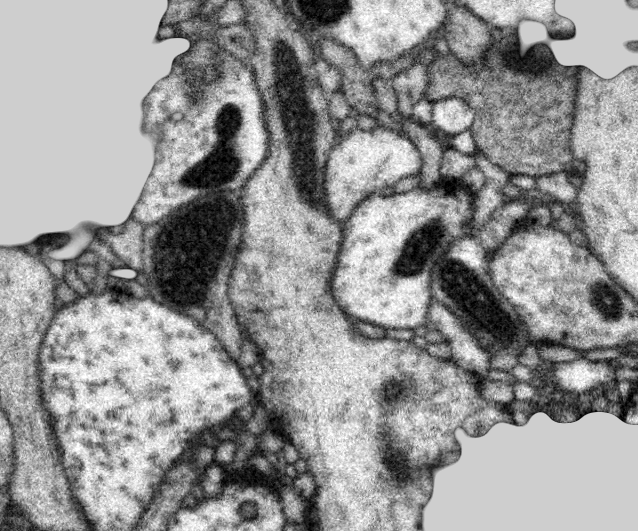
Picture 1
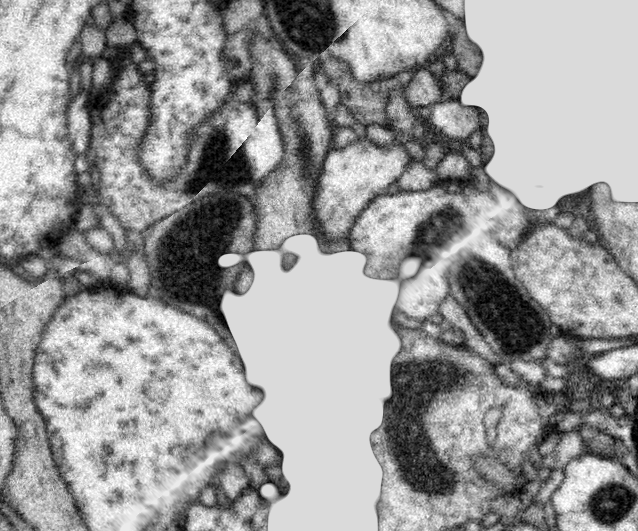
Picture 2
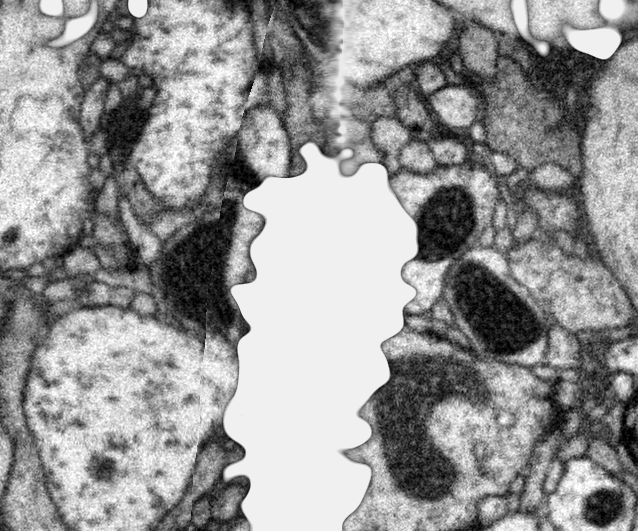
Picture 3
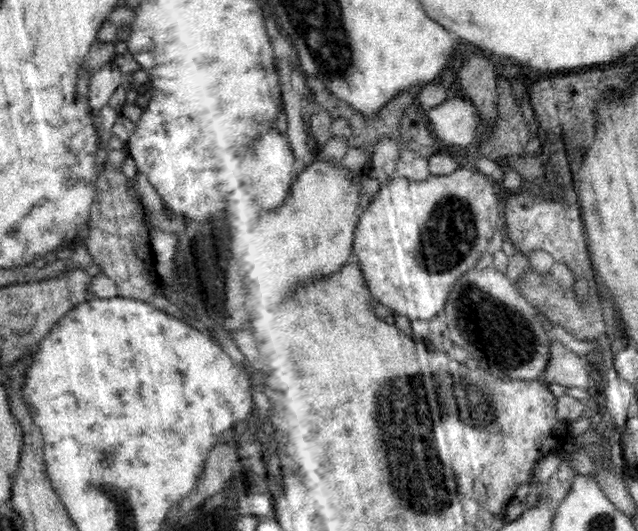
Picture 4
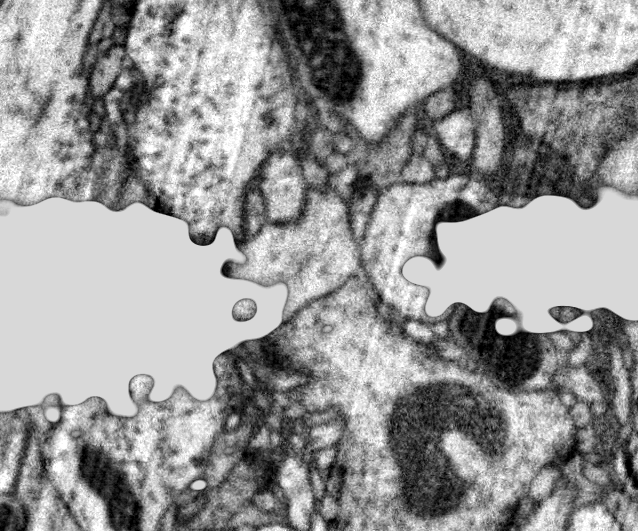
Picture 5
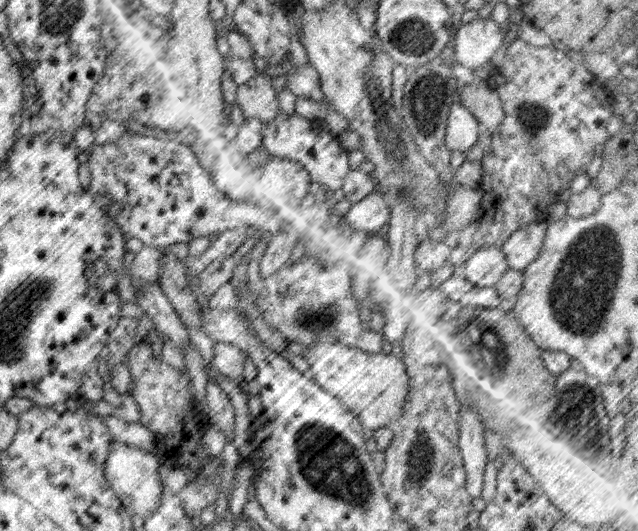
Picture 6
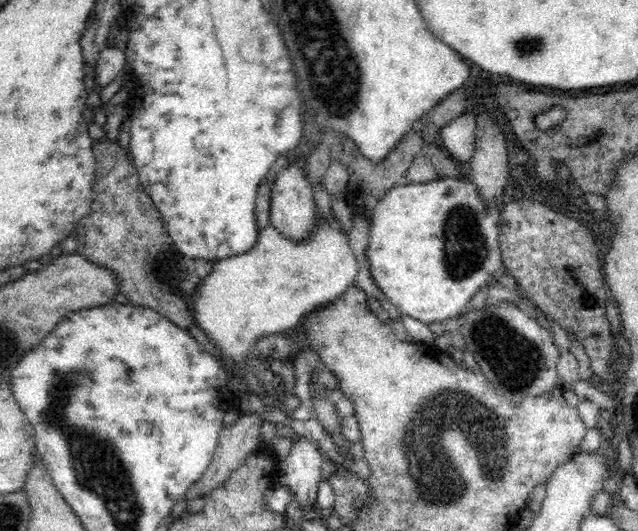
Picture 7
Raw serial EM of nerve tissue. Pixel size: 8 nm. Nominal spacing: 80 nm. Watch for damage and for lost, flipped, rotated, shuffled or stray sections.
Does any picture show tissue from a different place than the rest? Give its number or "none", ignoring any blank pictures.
6

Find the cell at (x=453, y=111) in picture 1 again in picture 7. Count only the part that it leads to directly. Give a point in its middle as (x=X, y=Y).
(x=460, y=137)

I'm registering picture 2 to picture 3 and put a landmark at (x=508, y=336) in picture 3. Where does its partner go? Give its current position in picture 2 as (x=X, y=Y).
(x=520, y=340)

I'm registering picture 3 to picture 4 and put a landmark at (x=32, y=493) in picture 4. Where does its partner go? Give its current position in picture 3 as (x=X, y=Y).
(x=28, y=504)

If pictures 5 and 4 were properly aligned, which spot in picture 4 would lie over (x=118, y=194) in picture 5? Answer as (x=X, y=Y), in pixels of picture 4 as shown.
(x=120, y=199)

